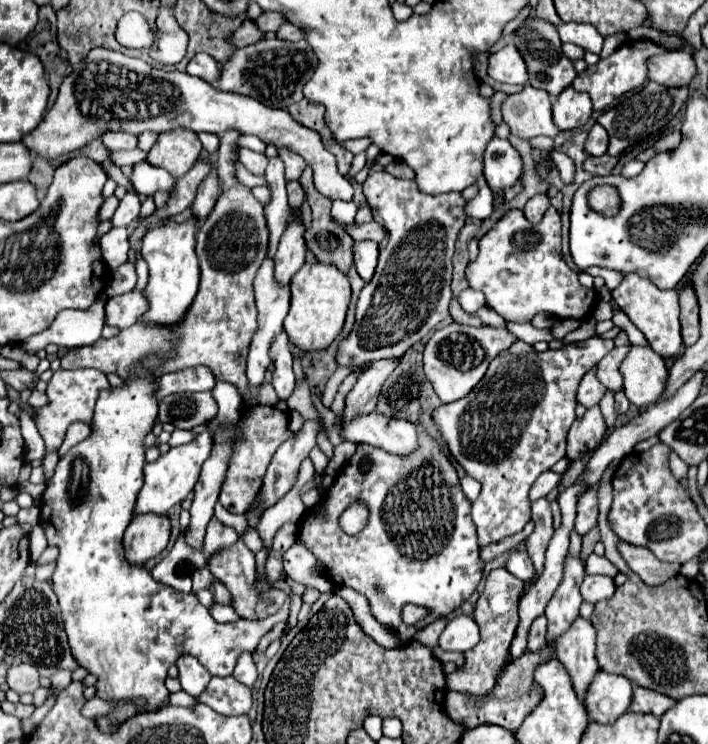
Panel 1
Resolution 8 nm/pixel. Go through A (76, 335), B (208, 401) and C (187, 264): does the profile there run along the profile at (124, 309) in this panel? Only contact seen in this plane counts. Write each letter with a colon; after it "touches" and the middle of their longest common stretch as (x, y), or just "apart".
A: touches (104, 309)
B: apart
C: touches (146, 304)

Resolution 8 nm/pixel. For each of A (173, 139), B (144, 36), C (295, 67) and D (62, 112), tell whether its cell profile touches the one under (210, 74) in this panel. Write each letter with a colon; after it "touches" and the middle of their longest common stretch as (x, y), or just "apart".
A: apart
B: apart
C: touches (220, 75)
D: touches (201, 78)

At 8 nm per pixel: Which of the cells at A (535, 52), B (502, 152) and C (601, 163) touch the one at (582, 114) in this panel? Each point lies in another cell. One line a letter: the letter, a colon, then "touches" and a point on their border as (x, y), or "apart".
A: touches (561, 90)
B: apart
C: apart

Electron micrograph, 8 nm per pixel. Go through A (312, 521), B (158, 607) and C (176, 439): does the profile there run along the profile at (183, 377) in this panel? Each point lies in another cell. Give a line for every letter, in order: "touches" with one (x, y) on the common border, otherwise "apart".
A: apart
B: touches (156, 388)
C: apart

